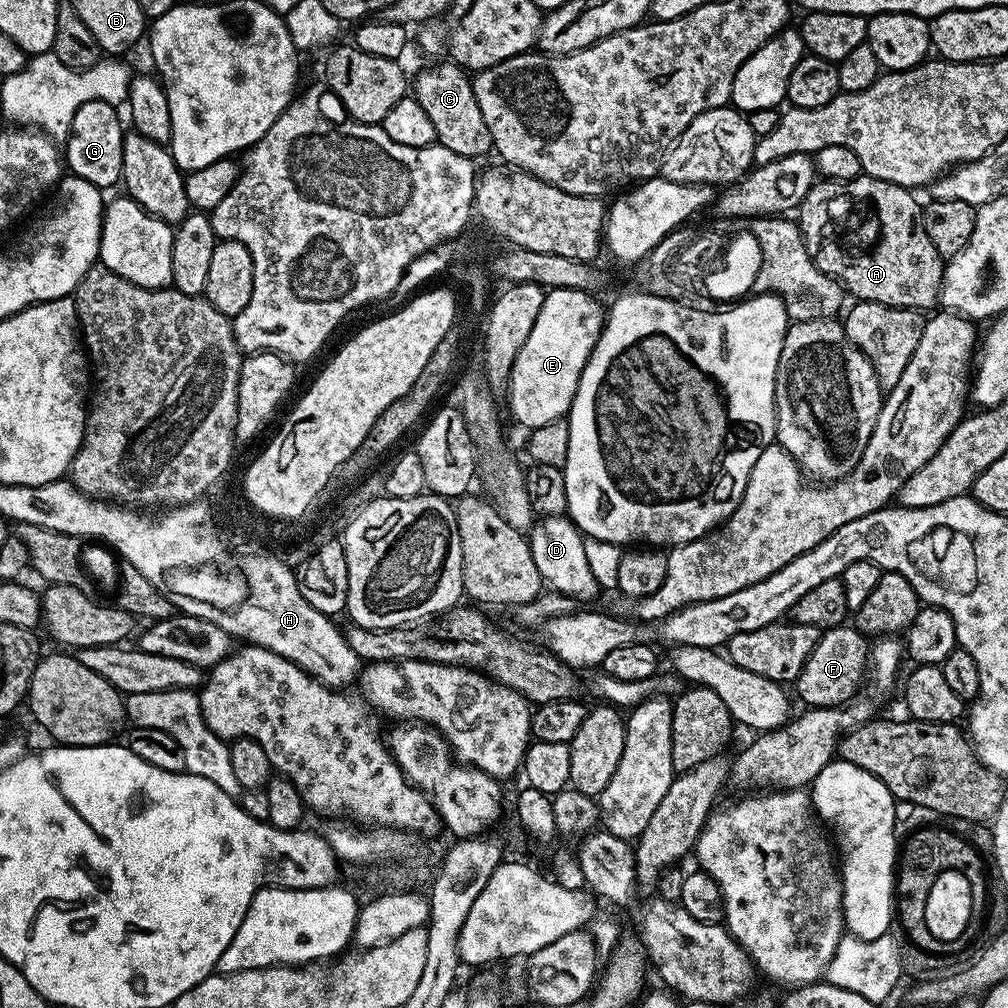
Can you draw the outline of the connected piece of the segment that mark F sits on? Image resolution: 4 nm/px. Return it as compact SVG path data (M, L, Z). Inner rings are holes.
M830 628L821 631L820 641L814 646L810 658L806 658L806 666L802 666L794 688L808 708L838 708L847 704L865 683L869 663L870 644L859 628Z

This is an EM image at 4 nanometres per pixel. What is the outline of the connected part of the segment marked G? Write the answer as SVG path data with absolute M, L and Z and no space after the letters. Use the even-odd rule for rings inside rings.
M100 100L88 101L74 114L66 141L66 164L71 175L81 176L95 188L107 190L111 184L119 185L122 180L123 140L125 126L120 125L120 113L114 105Z

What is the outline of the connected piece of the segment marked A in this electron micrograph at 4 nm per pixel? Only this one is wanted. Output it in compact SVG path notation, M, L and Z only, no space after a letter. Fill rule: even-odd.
M863 174L858 176L858 182L852 180L852 186L846 186L846 180L821 179L813 184L810 194L806 194L798 209L798 222L806 222L806 238L818 234L822 227L820 218L816 218L818 204L822 202L826 208L830 196L842 192L856 192L856 196L874 198L874 214L870 214L872 232L868 242L876 242L880 246L870 254L856 256L850 266L846 266L848 260L844 262L842 256L834 256L828 264L818 266L818 270L822 270L825 276L837 277L851 295L852 292L856 295L857 301L873 300L875 304L884 304L887 308L935 309L940 298L946 260L938 254L938 250L934 250L934 242L930 242L926 234L921 201L916 201L909 189ZM808 206L812 206L814 218L806 218L806 210L810 210Z

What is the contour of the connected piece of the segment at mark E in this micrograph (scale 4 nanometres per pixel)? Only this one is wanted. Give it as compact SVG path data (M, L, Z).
M547 289L538 322L534 322L530 338L522 342L506 385L512 416L524 430L563 420L571 410L582 370L606 323L605 305L600 305L594 297L591 291L582 289Z

